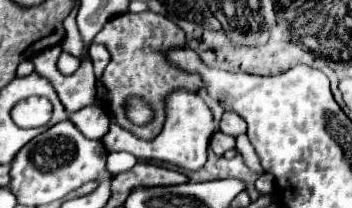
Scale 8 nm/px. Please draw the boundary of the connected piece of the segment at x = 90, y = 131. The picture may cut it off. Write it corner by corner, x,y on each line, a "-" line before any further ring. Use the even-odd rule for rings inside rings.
87,105
79,109
71,115
71,121
77,125
77,129
81,129
87,139
103,139
111,125
111,119
105,109
97,105

